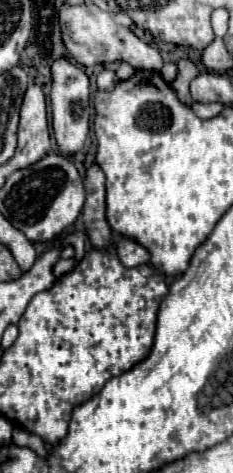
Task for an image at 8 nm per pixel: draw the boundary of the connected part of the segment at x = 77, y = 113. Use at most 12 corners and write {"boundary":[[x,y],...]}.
{"boundary":[[57,60],[51,108],[59,152],[77,154],[89,134],[83,68]]}

